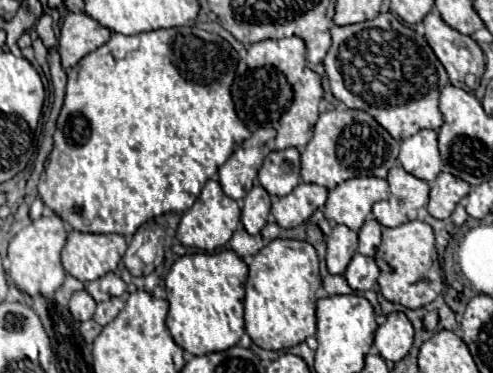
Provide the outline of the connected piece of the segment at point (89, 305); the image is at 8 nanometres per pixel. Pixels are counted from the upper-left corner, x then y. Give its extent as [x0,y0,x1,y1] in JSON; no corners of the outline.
[69,290,97,322]

